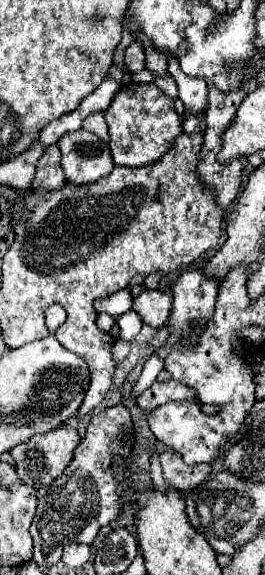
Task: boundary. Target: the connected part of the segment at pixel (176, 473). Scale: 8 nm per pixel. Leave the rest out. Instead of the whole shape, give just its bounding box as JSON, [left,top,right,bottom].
[160,451,210,491]

